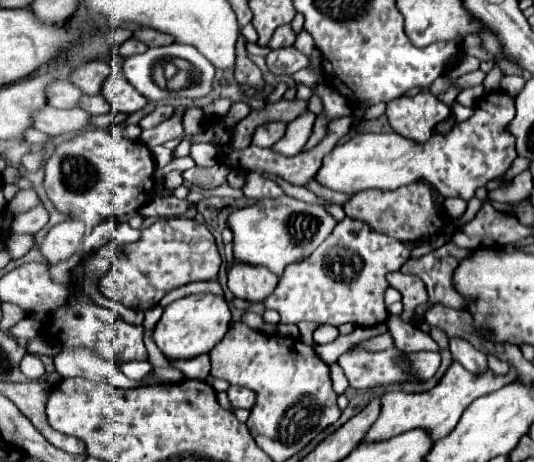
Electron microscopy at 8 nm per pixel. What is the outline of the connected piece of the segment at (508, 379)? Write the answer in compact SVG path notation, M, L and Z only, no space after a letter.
M457 361L451 363L451 367L445 371L445 375L439 379L439 383L425 391L425 393L407 393L407 391L391 391L391 393L385 393L381 397L381 415L379 419L371 425L371 431L367 433L365 441L381 441L381 439L389 439L389 437L395 437L399 433L405 433L409 429L417 429L417 427L423 427L431 433L433 439L443 439L447 437L461 413L479 397L491 393L491 391L497 391L509 383L513 383L517 379L517 371L515 367L509 367L509 373L507 375L495 375L491 369L483 371L483 373L471 373L467 371L463 365L459 365Z

